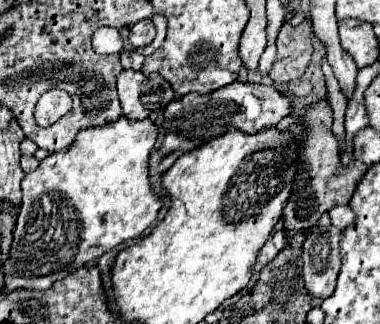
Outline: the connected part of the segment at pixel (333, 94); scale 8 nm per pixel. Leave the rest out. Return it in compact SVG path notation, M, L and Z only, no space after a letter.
M326 55L322 58L322 72L326 76L326 86L328 86L328 102L332 106L332 114L334 114L334 124L332 124L332 132L334 136L342 142L344 138L344 114L346 114L346 102L348 98L344 98L340 84L336 82L336 76L332 74L328 62L326 62Z

